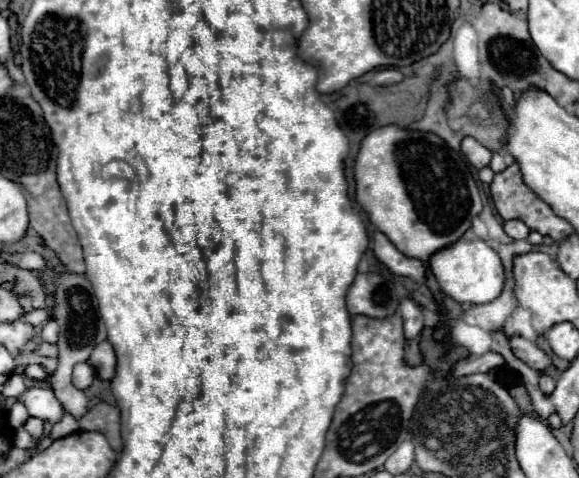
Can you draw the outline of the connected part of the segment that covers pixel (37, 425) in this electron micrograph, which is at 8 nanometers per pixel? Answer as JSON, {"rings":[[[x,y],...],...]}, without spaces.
{"rings":[[[29,417],[27,423],[25,423],[23,427],[25,427],[25,429],[27,429],[35,439],[39,439],[39,437],[43,435],[43,423],[45,423],[45,421],[39,419],[39,417]]]}

